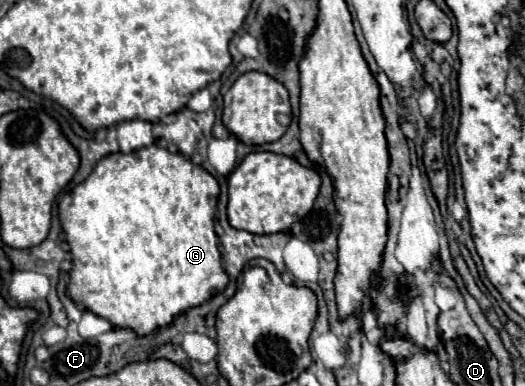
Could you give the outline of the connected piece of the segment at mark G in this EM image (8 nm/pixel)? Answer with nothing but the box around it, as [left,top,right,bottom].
[58,145,228,335]

